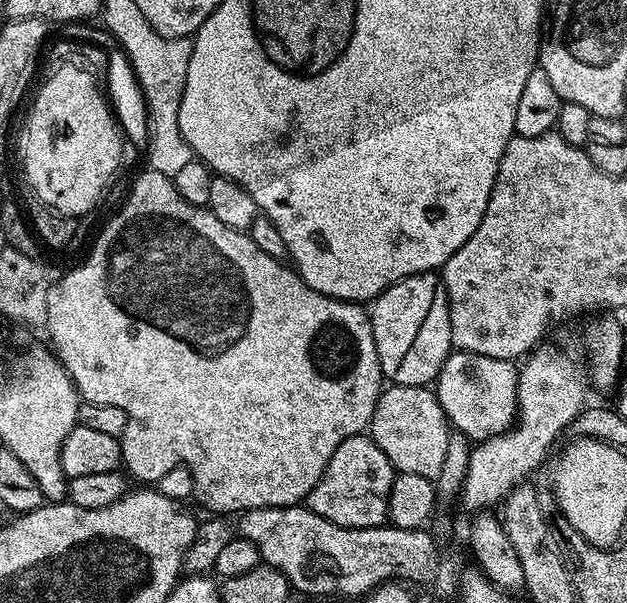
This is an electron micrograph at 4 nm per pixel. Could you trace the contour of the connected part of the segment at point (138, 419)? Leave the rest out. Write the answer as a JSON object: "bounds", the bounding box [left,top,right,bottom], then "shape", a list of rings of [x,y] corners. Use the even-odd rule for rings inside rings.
{"bounds":[45,169,385,513],"shape":[[[143,169],[143,172],[136,177],[135,184],[132,185],[131,192],[128,193],[127,200],[123,203],[123,208],[104,225],[103,232],[96,237],[95,244],[92,245],[91,252],[87,255],[87,260],[80,267],[75,267],[72,271],[65,272],[64,275],[62,272],[56,278],[55,284],[49,289],[49,309],[47,310],[45,331],[51,334],[51,341],[55,345],[55,347],[53,346],[54,352],[57,354],[59,362],[63,364],[64,369],[71,374],[71,380],[75,382],[75,388],[79,390],[79,397],[82,402],[96,403],[97,405],[117,405],[117,409],[125,409],[127,424],[121,442],[123,444],[122,466],[125,468],[126,474],[132,480],[140,479],[143,482],[140,484],[155,485],[158,484],[155,483],[158,479],[165,478],[174,467],[179,467],[184,463],[191,470],[191,479],[195,482],[196,497],[211,510],[208,511],[211,513],[227,513],[223,511],[242,513],[252,511],[258,507],[294,507],[302,504],[310,491],[317,485],[317,481],[321,481],[333,453],[337,453],[337,445],[341,445],[341,441],[345,441],[349,437],[364,434],[370,428],[373,409],[379,400],[380,391],[385,386],[383,370],[377,357],[377,345],[371,328],[371,316],[360,304],[346,303],[344,299],[334,299],[325,293],[317,293],[299,276],[298,270],[292,269],[282,259],[269,257],[269,253],[261,253],[261,249],[257,249],[257,245],[251,240],[247,231],[229,229],[229,225],[221,225],[221,221],[217,221],[217,217],[213,217],[211,208],[208,206],[189,205],[189,201],[185,201],[185,197],[181,197],[181,193],[177,193],[172,176],[157,173],[150,169]]]}

